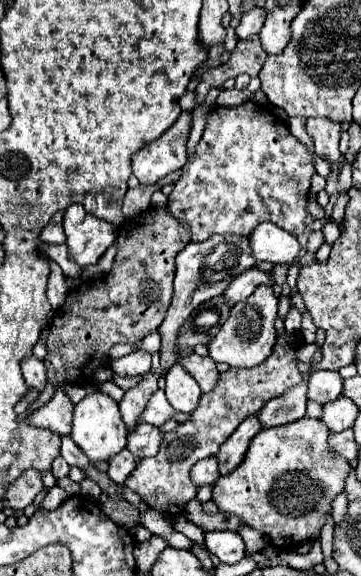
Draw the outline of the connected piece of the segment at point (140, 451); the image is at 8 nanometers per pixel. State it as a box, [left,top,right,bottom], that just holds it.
[127,422,163,458]

